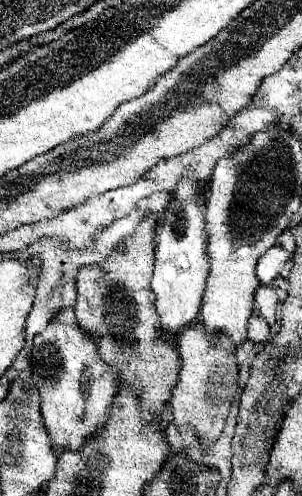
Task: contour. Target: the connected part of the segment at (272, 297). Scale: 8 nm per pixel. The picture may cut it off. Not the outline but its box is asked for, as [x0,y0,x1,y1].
[254,288,278,324]

